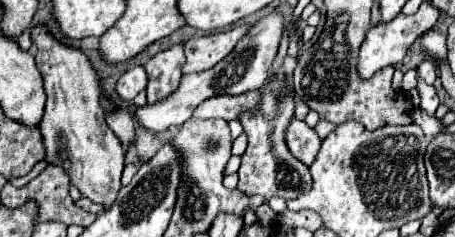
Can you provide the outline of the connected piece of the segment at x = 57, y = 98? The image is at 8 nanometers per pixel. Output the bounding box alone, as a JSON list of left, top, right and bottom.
[32,27,126,207]

